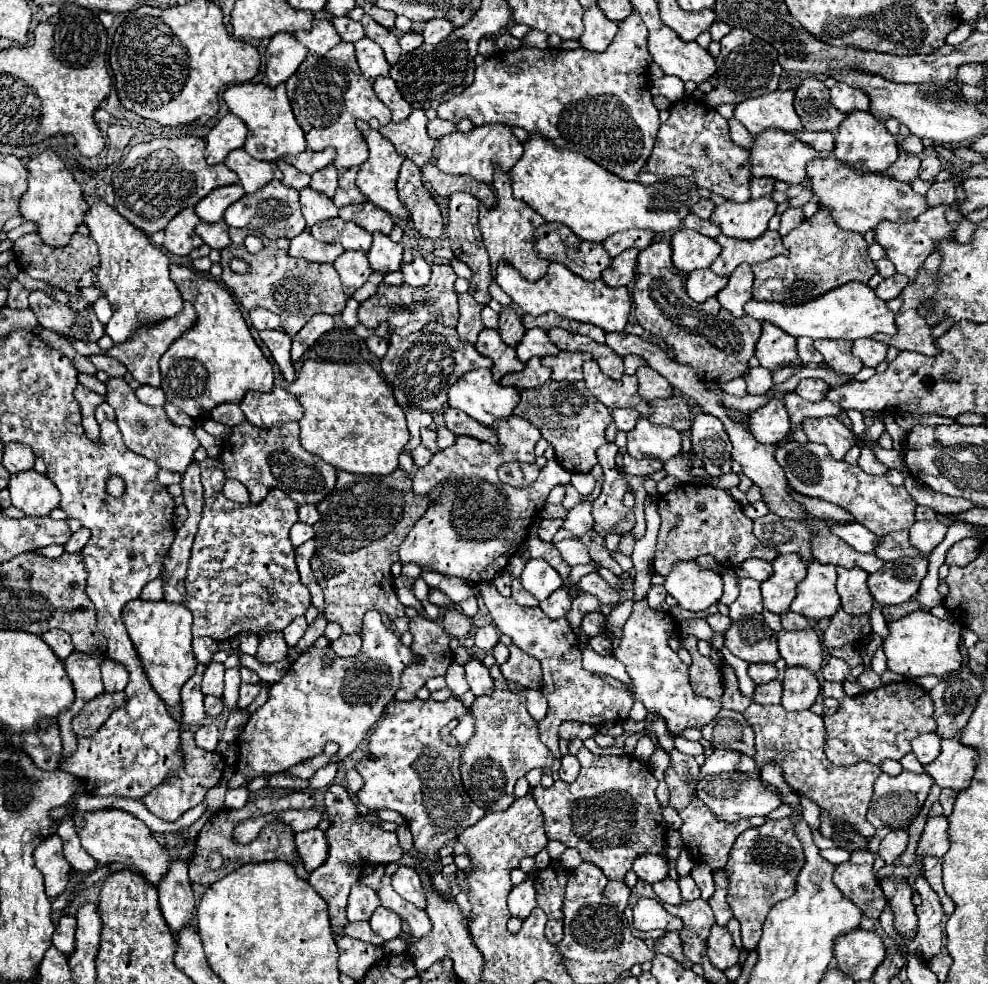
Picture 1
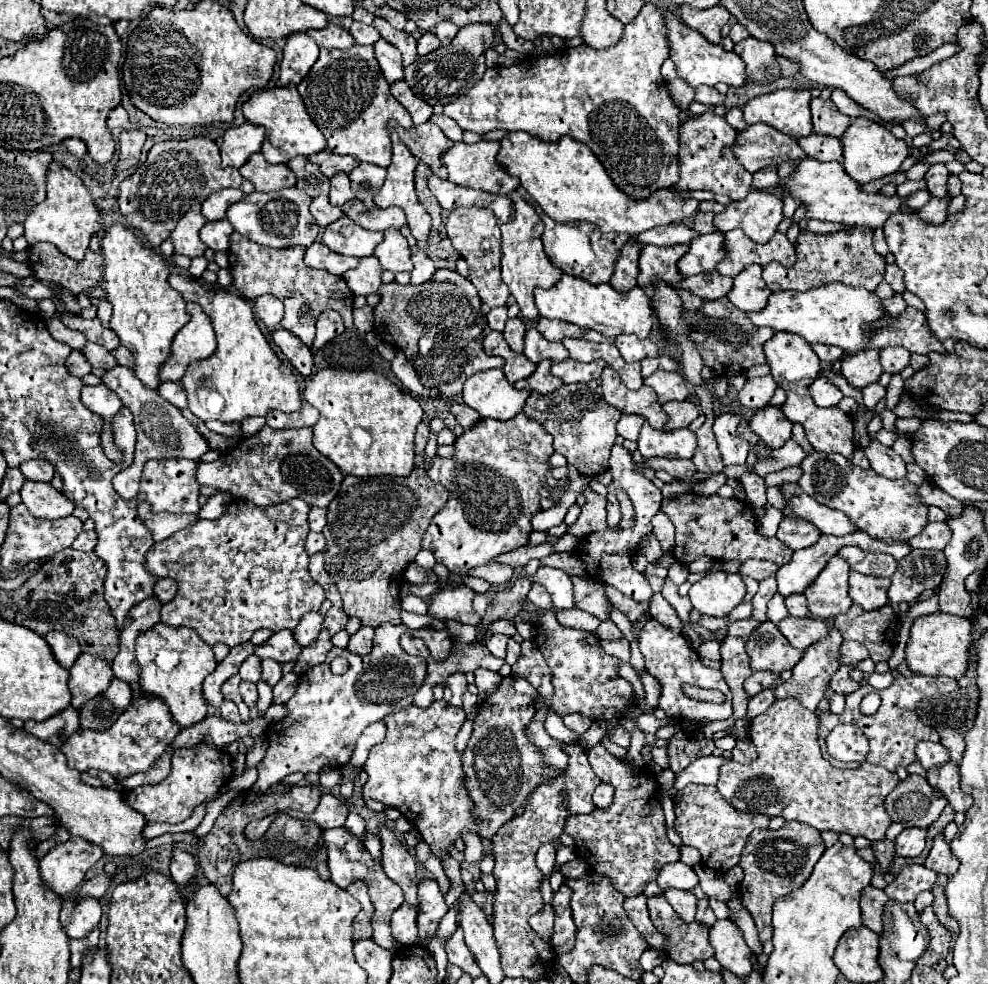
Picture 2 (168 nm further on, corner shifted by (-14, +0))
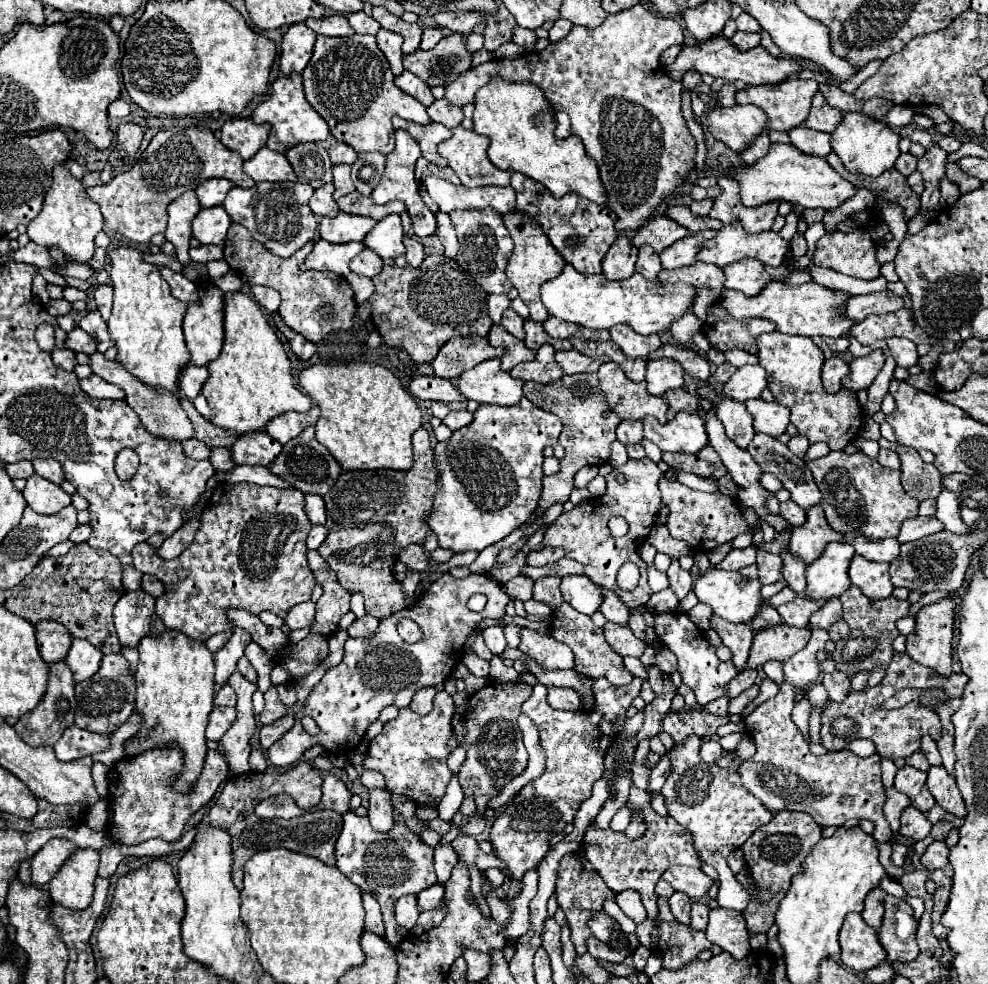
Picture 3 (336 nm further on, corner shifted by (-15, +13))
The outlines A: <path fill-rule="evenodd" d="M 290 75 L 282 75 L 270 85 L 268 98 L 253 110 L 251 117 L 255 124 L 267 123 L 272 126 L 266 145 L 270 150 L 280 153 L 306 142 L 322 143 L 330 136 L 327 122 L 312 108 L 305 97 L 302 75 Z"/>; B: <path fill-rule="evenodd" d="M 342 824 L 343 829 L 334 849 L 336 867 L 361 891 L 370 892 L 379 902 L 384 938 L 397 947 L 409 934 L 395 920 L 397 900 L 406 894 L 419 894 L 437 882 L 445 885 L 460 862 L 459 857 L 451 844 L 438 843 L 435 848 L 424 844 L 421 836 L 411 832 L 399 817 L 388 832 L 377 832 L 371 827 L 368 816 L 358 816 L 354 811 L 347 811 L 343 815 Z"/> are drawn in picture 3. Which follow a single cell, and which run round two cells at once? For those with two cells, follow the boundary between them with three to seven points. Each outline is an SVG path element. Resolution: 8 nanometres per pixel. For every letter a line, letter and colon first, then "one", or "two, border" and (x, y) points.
A: one
B: two, border (434, 848), (432, 850), (432, 868), (438, 881)

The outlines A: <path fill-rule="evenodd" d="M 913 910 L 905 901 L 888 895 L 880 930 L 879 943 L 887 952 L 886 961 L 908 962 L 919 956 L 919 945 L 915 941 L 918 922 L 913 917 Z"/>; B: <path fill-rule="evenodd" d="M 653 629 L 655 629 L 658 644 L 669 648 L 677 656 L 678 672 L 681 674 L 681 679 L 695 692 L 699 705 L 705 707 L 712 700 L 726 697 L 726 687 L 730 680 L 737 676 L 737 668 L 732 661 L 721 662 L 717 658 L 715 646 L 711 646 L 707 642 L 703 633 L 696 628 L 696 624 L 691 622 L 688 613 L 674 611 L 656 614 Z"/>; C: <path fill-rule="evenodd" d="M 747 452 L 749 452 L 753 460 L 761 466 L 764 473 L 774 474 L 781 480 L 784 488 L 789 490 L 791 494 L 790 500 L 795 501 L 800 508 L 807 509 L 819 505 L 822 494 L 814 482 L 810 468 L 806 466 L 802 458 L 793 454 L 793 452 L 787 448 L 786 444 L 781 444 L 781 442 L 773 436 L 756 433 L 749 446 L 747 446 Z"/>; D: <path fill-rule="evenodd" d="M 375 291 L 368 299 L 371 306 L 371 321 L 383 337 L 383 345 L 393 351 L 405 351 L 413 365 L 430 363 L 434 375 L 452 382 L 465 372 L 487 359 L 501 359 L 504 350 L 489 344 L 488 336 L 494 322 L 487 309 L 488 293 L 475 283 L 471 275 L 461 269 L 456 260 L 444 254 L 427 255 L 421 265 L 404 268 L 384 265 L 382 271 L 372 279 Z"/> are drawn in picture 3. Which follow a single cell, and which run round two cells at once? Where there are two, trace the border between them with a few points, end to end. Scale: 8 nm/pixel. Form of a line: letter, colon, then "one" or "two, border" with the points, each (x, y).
A: one
B: one
C: one
D: two, border (485, 337), (476, 334), (454, 336), (438, 350), (430, 362)

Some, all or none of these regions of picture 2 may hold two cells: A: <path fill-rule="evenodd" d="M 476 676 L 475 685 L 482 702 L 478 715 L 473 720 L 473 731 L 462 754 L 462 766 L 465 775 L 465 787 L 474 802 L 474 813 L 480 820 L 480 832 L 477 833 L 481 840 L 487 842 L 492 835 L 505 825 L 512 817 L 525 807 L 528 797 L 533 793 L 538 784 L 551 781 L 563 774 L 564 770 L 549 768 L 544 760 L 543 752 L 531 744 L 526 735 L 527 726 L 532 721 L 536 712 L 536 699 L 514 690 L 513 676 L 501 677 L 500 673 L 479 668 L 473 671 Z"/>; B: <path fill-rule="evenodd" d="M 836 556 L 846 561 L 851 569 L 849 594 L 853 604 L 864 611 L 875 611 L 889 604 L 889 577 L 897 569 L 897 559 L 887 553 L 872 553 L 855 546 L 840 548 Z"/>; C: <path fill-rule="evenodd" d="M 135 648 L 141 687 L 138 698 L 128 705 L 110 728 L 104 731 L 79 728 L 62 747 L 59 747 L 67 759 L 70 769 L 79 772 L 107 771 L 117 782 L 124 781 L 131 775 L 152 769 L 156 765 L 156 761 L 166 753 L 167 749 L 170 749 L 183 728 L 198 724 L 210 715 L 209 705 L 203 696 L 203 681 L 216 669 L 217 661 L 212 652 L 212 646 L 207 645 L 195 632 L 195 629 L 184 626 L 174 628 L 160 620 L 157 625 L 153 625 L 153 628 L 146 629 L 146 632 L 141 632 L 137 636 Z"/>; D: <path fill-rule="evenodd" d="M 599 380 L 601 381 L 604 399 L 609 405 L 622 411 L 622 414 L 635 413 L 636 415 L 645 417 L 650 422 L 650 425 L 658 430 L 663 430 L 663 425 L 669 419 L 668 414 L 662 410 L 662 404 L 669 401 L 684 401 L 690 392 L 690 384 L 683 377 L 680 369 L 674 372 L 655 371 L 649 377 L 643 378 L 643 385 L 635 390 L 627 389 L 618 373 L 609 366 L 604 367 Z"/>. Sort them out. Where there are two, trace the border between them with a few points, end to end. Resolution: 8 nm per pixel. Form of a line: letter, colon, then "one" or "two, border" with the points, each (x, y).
A: two, border (501, 677), (494, 691), (482, 701)
B: two, border (851, 571), (855, 570), (862, 574), (872, 574), (888, 578)
C: two, border (141, 687), (148, 695), (157, 695), (162, 699), (169, 709), (170, 716), (183, 727)
D: two, border (643, 384), (655, 393), (656, 400), (661, 406)

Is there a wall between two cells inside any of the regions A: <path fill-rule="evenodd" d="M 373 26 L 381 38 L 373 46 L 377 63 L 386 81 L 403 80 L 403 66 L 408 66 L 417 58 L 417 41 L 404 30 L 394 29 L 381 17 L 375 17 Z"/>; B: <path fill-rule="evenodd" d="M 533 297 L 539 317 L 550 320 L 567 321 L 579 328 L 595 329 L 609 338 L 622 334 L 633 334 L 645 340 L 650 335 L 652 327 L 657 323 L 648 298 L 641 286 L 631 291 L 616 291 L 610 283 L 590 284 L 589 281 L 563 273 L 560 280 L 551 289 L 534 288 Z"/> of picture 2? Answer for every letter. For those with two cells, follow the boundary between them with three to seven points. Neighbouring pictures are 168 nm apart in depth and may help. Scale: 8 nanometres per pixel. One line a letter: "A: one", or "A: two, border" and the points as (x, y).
A: two, border (381, 38), (385, 38), (397, 48), (403, 65)
B: one

